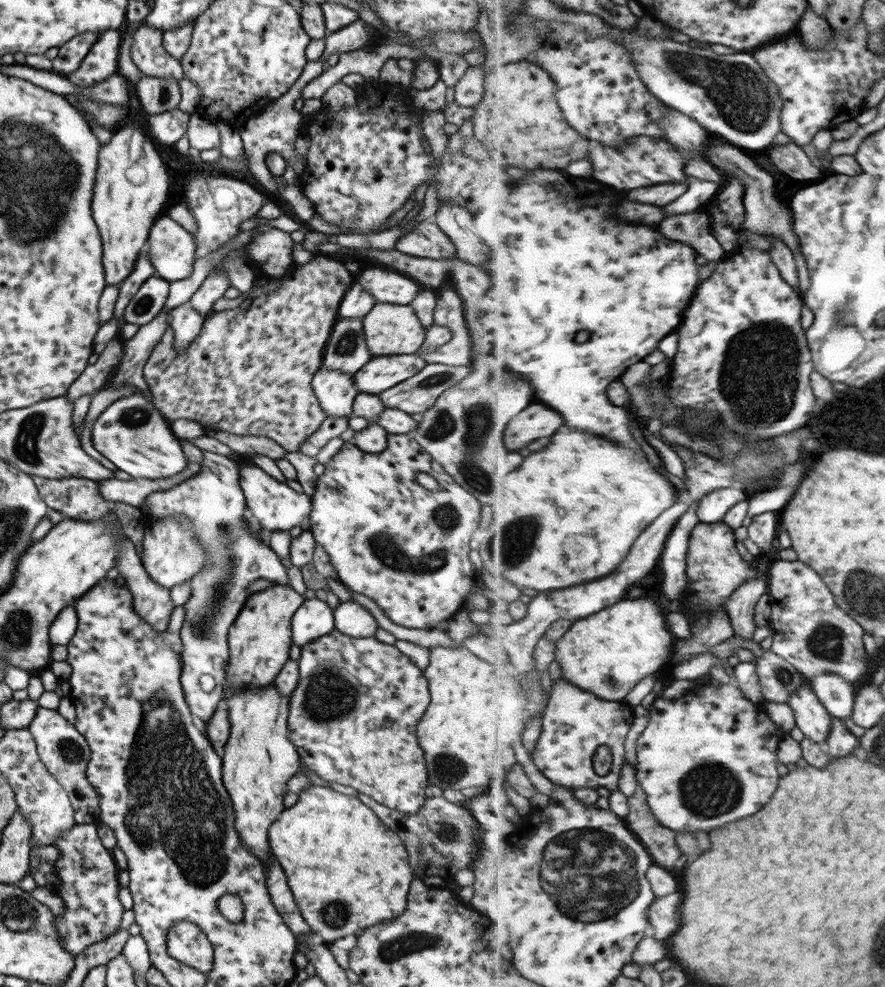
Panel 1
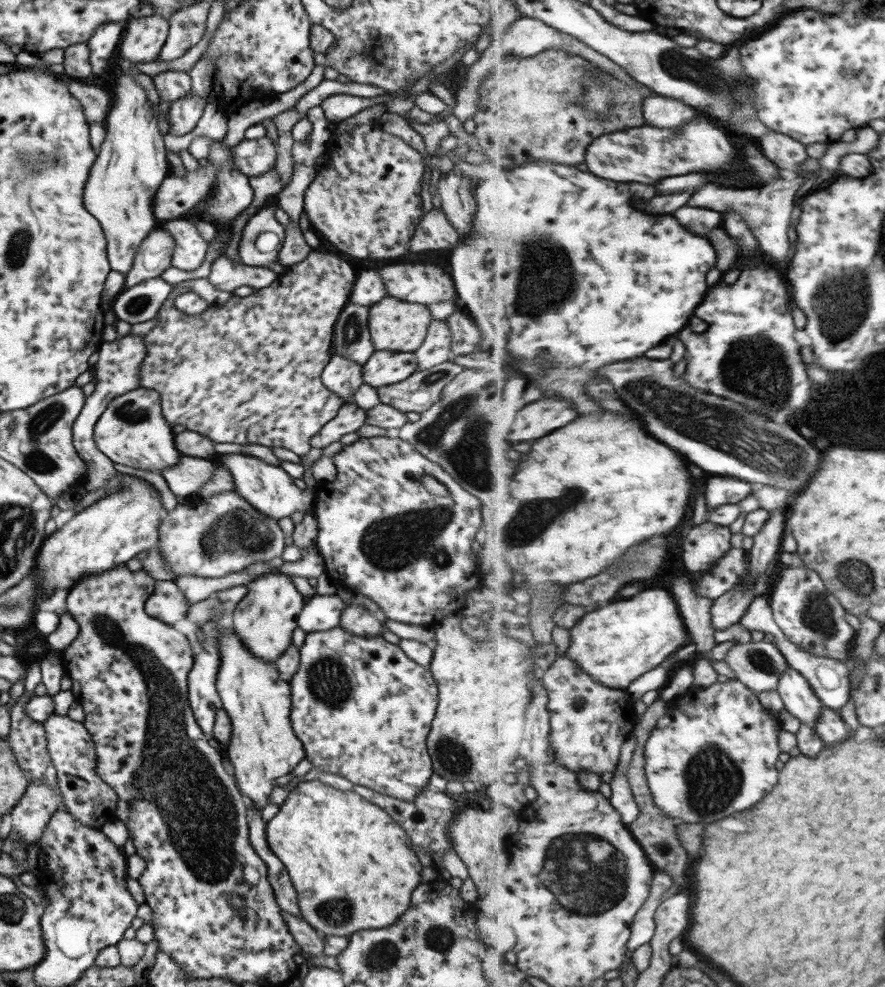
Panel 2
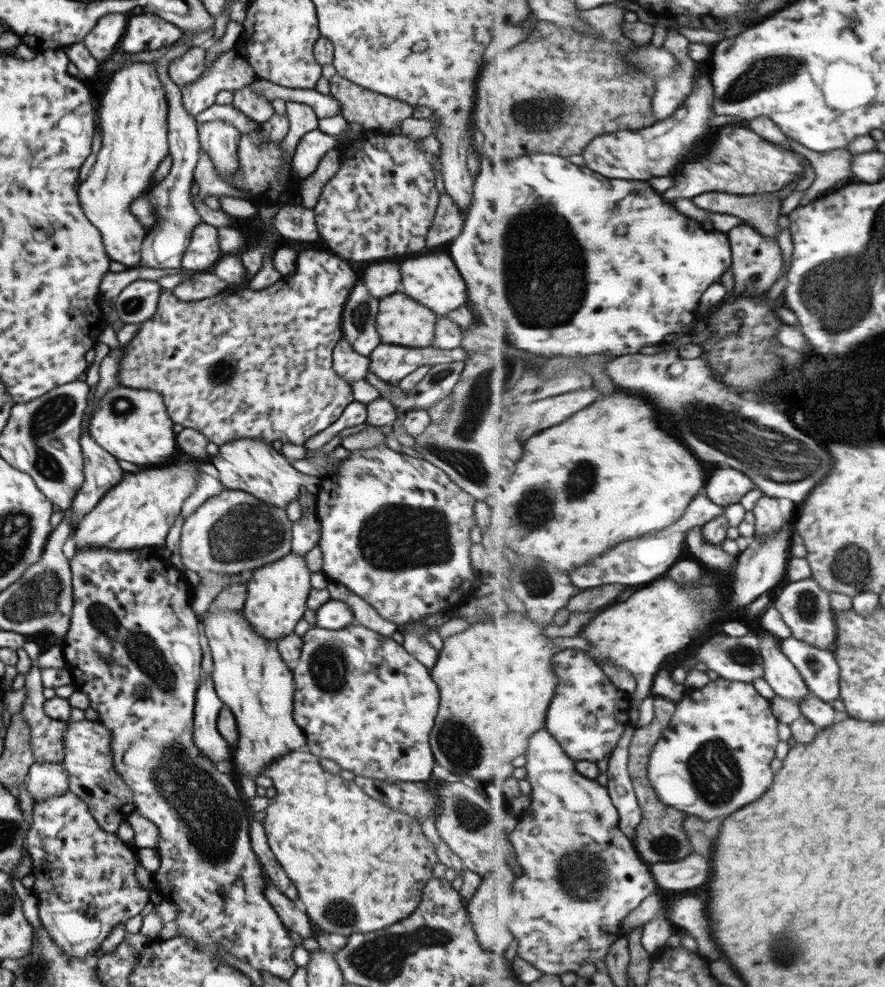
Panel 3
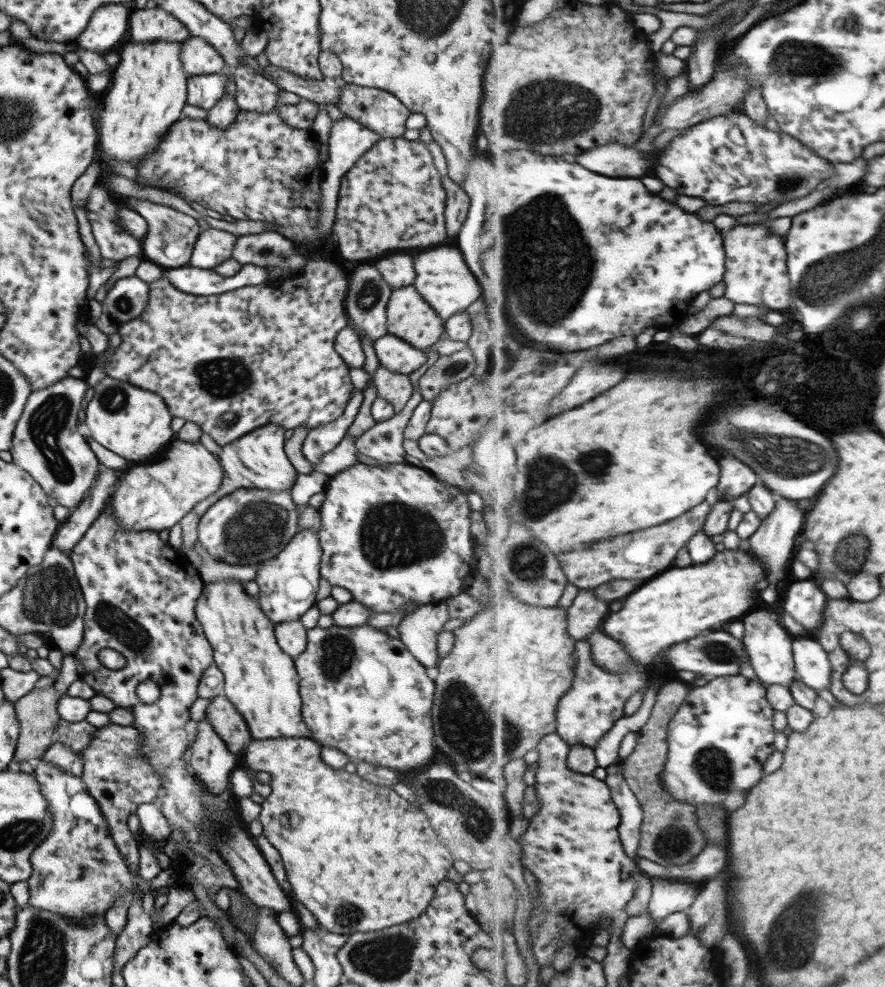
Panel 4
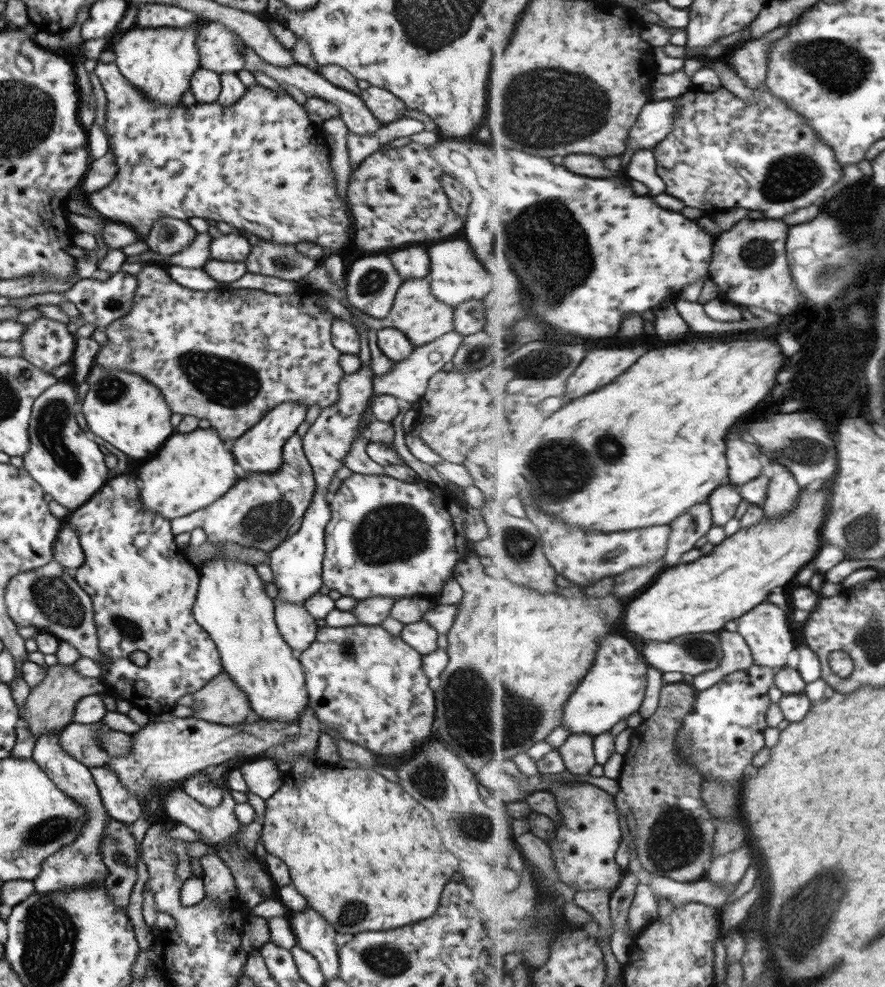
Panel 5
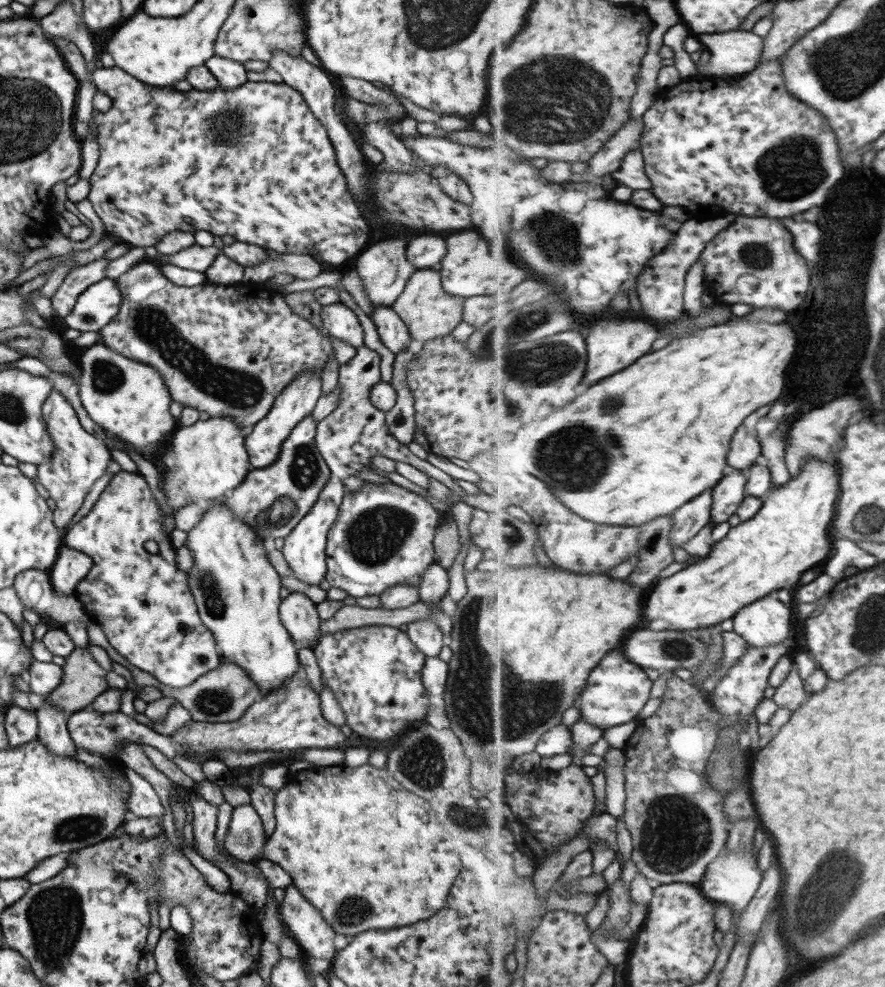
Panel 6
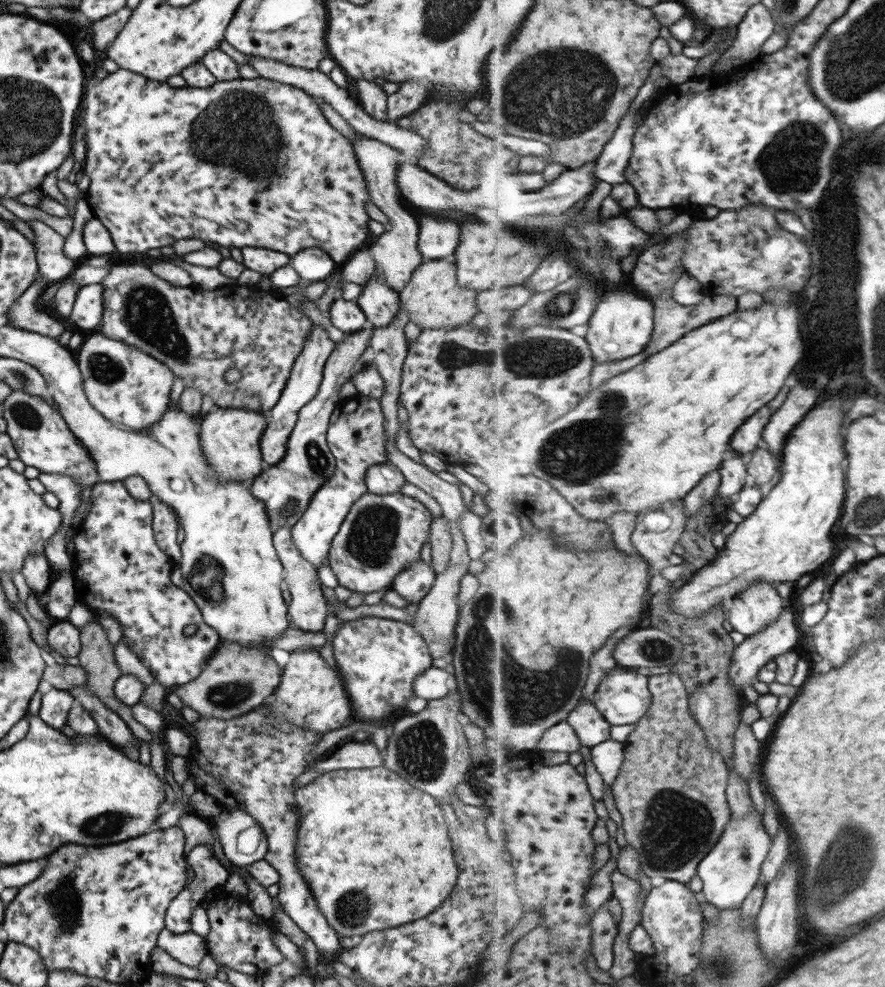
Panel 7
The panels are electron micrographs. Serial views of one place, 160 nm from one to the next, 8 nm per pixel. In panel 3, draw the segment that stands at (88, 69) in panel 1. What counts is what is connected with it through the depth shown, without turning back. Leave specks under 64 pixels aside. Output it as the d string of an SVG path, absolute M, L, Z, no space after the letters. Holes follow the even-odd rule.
M109 13L97 20L93 29L83 38L84 47L90 56L101 64L114 54L113 48L123 37L128 15Z

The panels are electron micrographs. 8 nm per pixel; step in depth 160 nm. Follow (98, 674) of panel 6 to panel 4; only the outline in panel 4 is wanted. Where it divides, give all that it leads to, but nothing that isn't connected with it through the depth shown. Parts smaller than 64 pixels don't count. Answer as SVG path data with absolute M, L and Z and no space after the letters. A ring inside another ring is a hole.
M53 684L46 688L31 689L25 696L18 698L13 708L19 721L18 739L13 752L12 766L15 767L19 761L35 762L48 750L52 743L52 737L56 724L60 720L57 714L56 704L63 694L55 691Z

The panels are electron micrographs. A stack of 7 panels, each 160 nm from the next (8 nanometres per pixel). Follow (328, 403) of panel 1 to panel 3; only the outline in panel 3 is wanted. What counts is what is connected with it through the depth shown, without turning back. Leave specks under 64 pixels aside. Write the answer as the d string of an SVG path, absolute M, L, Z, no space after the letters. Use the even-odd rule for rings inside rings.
M343 336L336 342L332 348L332 369L338 377L345 379L345 382L361 380L368 371L368 357L357 354L352 349L350 342Z

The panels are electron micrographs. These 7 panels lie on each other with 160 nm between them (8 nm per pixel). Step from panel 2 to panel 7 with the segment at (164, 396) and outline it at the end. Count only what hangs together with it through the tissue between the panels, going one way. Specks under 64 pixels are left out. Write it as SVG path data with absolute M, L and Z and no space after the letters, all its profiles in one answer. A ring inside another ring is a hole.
M135 263L125 265L113 265L109 268L107 276L101 279L100 285L102 286L102 301L103 312L101 315L100 326L97 328L98 332L105 335L110 339L117 339L124 342L129 346L137 347L145 354L156 358L159 362L162 362L165 366L172 370L174 376L180 376L185 387L197 388L198 392L202 395L208 395L213 400L215 407L233 407L242 409L249 409L257 411L258 413L267 412L279 398L285 381L289 376L294 358L301 352L303 343L309 334L312 327L312 322L301 311L297 310L294 306L291 306L285 297L280 296L277 291L270 289L263 290L257 288L255 285L239 285L236 280L230 282L227 285L217 286L217 290L211 290L211 292L205 292L205 290L197 290L197 285L191 284L187 286L175 286L161 280L156 275L151 274L149 268L143 265L137 265ZM229 368L235 368L241 373L241 379L235 383L227 383L223 378L223 374L229 370Z

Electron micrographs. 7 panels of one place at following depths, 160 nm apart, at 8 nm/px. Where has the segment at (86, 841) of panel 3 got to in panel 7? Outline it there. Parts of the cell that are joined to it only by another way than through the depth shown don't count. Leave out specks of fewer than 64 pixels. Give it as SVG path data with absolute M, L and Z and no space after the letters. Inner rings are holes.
M51 687L41 697L38 717L47 726L60 732L62 726L66 724L68 710L74 704L75 700L68 691Z

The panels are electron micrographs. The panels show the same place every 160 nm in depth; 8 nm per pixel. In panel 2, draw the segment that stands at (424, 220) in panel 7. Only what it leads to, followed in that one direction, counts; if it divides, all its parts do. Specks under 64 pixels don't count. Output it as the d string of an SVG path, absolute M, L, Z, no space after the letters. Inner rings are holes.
M377 268L358 270L349 293L349 303L370 307L385 296L387 296L385 285L377 274Z

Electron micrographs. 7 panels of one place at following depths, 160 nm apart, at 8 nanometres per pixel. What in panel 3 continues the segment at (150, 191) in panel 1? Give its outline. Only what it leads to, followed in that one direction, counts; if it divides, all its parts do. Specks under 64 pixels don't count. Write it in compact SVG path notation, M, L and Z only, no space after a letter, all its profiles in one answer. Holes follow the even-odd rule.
M151 63L129 64L107 77L107 87L101 93L102 97L95 110L95 122L101 134L100 147L85 181L78 186L76 191L80 209L85 218L99 231L109 260L121 263L125 268L133 268L139 265L140 246L147 227L137 222L137 219L128 211L128 206L136 198L143 196L154 184L151 175L168 151L166 90Z

